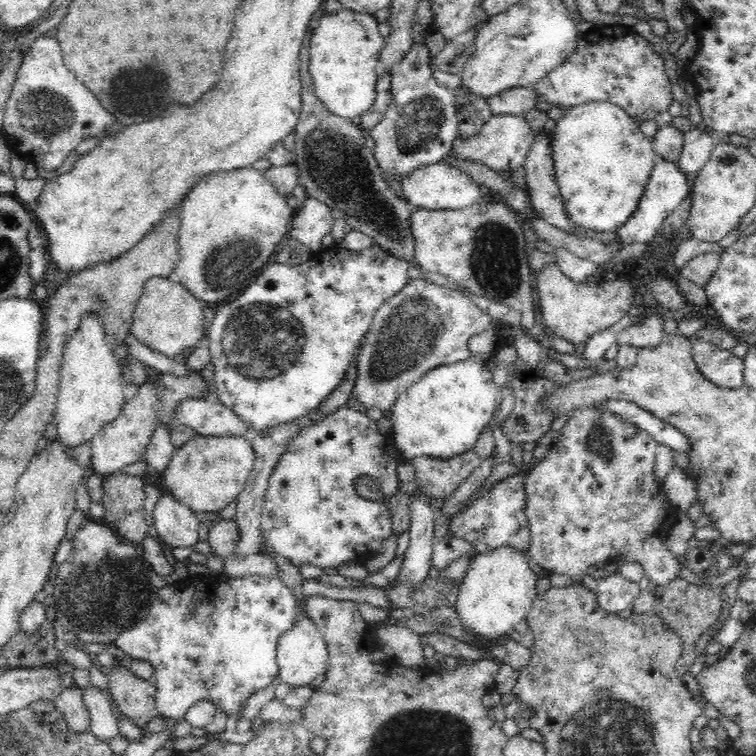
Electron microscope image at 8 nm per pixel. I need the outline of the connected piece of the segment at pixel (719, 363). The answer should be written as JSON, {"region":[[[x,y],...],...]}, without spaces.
{"region":[[[689,337],[693,360],[705,378],[726,389],[744,387],[744,358],[734,356],[732,349]]]}

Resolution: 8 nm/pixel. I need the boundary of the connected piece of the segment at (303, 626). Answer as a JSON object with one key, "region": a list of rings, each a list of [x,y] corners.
{"region":[[[304,604],[304,614],[298,618],[296,626],[279,640],[276,655],[279,677],[284,683],[292,686],[310,685],[318,674],[326,674],[329,657],[327,652],[328,644],[314,621],[306,614],[306,604]]]}

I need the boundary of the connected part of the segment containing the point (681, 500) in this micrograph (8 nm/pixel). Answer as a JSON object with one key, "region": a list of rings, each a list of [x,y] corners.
{"region":[[[675,466],[663,480],[666,499],[678,510],[687,512],[696,502],[696,484],[690,480],[682,468]]]}

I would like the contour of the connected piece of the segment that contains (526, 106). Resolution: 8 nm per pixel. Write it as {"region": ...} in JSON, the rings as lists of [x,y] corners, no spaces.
{"region":[[[514,87],[491,96],[488,101],[494,115],[524,116],[534,108],[539,98],[529,87]]]}

